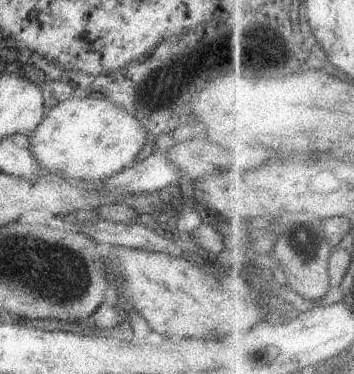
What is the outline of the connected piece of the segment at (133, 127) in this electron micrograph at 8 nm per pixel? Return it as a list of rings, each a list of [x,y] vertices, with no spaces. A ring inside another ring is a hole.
[[[96,98],[66,99],[50,108],[30,138],[33,156],[40,169],[72,180],[104,180],[119,173],[138,156],[146,130],[124,108]]]

